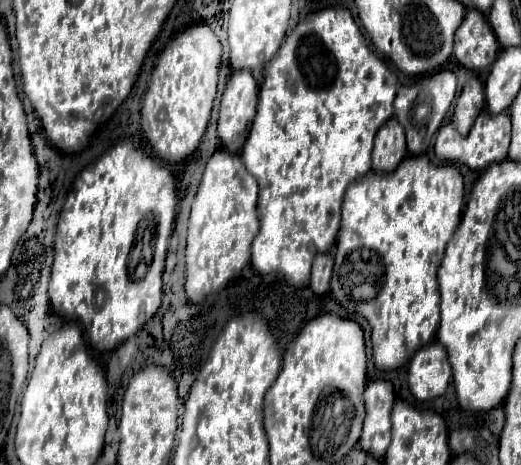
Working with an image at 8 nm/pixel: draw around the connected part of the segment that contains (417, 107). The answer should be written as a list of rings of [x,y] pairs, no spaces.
[[[443,69],[439,73],[427,75],[423,79],[419,79],[415,85],[399,89],[399,93],[395,97],[395,109],[397,109],[395,115],[397,115],[399,123],[405,127],[409,153],[419,155],[419,153],[427,151],[433,135],[437,133],[437,129],[441,127],[443,119],[449,113],[449,107],[451,107],[451,101],[455,97],[455,91],[457,91],[457,77],[449,69]]]

